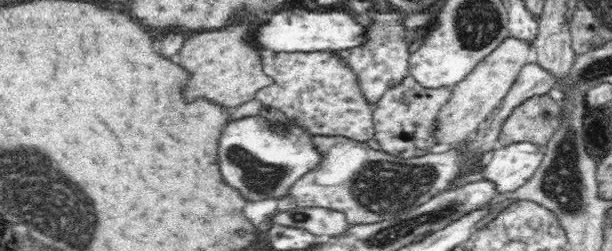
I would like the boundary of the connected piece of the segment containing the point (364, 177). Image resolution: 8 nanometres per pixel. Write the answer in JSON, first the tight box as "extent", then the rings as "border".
{"extent":[289,63,560,225],"border":[[[528,63],[517,75],[508,95],[500,106],[489,113],[485,122],[472,139],[453,150],[435,150],[428,155],[412,159],[395,158],[382,150],[374,150],[366,144],[342,136],[314,135],[316,147],[324,151],[320,167],[309,172],[292,184],[289,193],[298,201],[300,207],[323,207],[344,212],[350,225],[373,224],[386,221],[404,210],[411,210],[430,201],[440,192],[448,189],[448,184],[456,176],[461,176],[473,164],[480,163],[488,152],[496,149],[500,131],[506,118],[515,107],[535,96],[548,94],[551,89],[560,89],[557,78],[537,63]]]}

